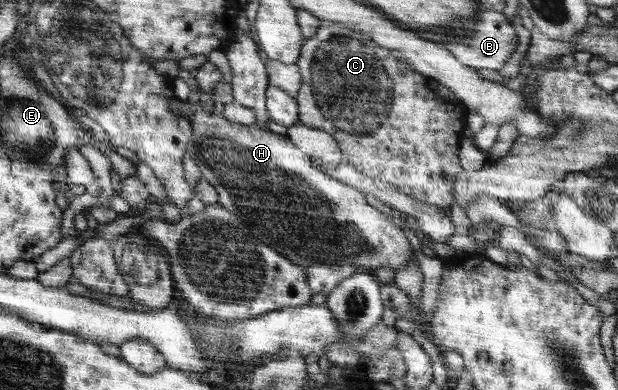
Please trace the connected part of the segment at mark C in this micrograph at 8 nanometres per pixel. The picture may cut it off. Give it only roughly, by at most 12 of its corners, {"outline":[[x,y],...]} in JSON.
{"outline":[[348,24],[296,63],[298,120],[448,208],[465,104]]}

